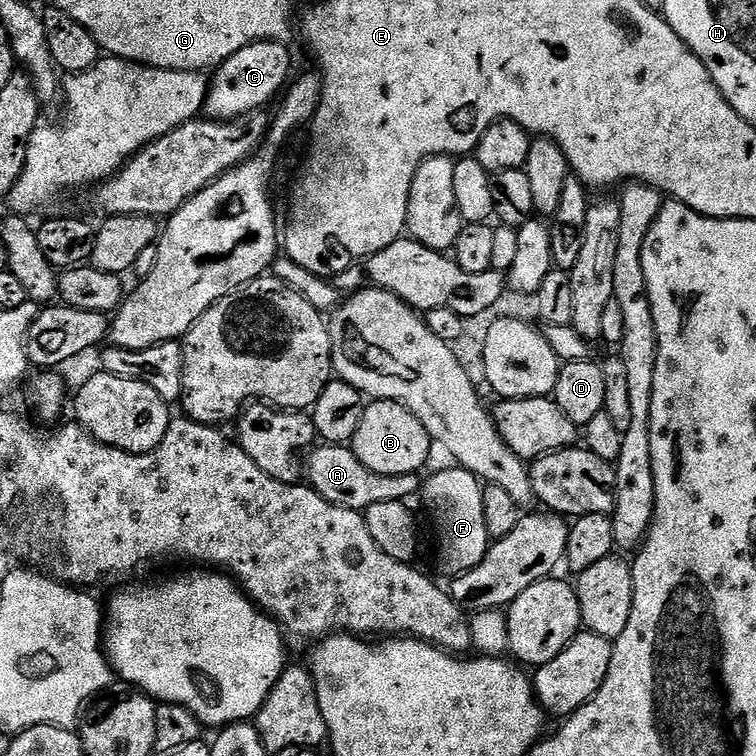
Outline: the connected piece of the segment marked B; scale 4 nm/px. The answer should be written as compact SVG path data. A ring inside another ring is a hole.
M372 400L365 407L362 422L350 441L353 454L374 474L416 474L428 460L434 449L432 435L422 426L422 422L406 406L392 400Z

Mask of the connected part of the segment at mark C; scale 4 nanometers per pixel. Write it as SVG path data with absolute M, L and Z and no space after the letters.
M263 40L254 42L238 50L238 54L226 58L226 62L222 62L220 67L211 73L208 82L208 97L204 103L207 119L227 122L267 109L267 104L272 99L275 101L285 91L293 75L292 56L288 53L288 47L287 43L279 40Z

